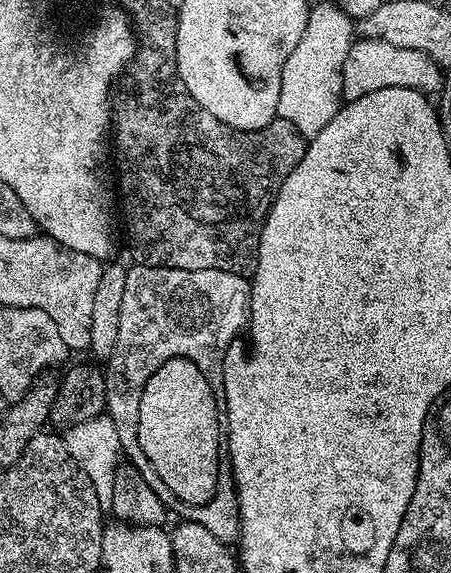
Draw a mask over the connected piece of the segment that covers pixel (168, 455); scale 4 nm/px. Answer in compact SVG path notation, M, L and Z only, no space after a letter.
M173 357L148 379L140 395L136 445L137 441L159 482L187 501L205 501L210 495L214 486L210 468L214 466L214 450L220 444L220 401L212 395L212 387L208 387L208 379L196 363Z

